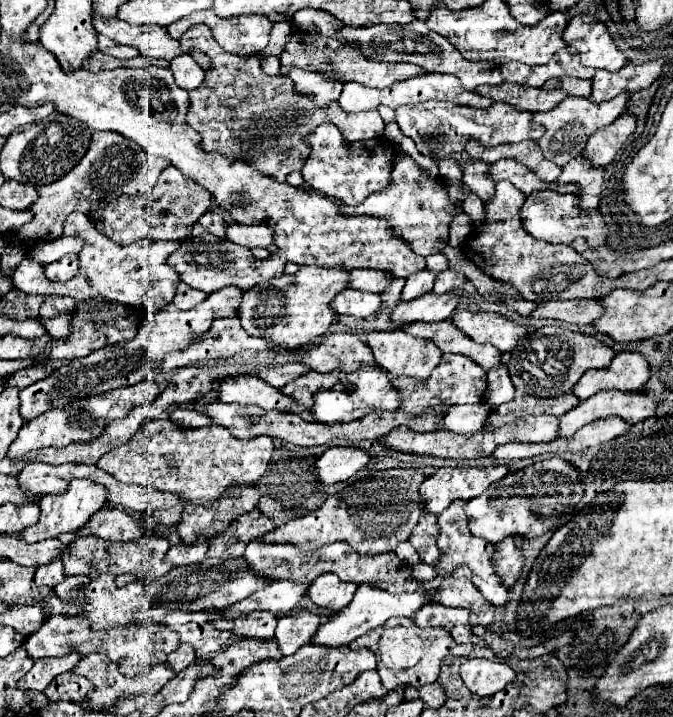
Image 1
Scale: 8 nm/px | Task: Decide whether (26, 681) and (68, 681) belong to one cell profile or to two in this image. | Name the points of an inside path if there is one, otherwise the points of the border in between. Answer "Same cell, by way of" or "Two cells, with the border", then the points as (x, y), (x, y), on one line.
Two cells, with the border (44, 692), (45, 688), (53, 681), (53, 678), (63, 674), (63, 672), (72, 671)

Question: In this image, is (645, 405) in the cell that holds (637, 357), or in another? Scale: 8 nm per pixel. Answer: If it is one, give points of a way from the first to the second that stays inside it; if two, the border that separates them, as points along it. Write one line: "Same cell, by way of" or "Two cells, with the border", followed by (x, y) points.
Two cells, with the border (580, 401), (588, 400), (601, 390), (615, 389), (622, 390), (623, 392), (634, 392), (644, 389)

